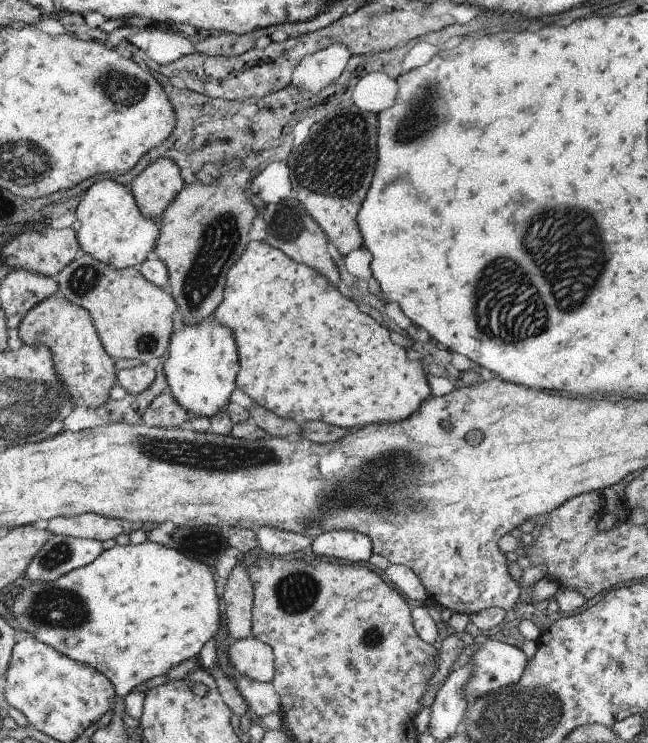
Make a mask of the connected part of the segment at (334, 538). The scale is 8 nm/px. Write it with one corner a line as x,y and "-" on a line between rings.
331,530
323,532
317,538
313,538
311,546
313,554
323,554
347,562
365,562
373,550
369,546
369,540
363,534
357,532
345,532
345,530

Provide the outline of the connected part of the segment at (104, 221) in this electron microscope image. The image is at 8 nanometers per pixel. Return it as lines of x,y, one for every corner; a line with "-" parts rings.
97,180
79,200
75,210
77,214
77,242
81,254
93,256
105,264
111,264
117,270
137,268
145,262
147,254
157,246
159,238
159,220
145,218
137,208
135,196
129,186
121,186
113,180

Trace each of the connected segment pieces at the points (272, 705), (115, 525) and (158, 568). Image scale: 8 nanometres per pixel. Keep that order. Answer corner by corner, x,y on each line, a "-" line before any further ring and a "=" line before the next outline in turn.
247,676
235,678
239,696
247,702
247,712
253,712
255,718
263,718
267,714
279,714
281,712
281,700
279,694
271,684
259,684
249,680
=
81,514
73,518
53,518
45,526
51,536
83,538
83,540
113,540
113,536
123,532
121,520
105,518
99,514
=
155,542
113,546
101,552
91,564
71,570
69,574
53,580
51,584
39,584
35,596
35,628
33,628
33,584
13,600
13,626
29,632
43,644
53,646
63,656
89,664
105,676
113,688
115,696
123,698
133,688
145,684
147,680
175,670
185,660
195,660
201,648
215,638
219,630
219,596
215,590
215,580
211,568
201,560
193,560
175,548
167,548

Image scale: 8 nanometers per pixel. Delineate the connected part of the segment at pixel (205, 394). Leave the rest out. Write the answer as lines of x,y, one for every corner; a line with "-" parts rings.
215,320
193,322
191,326
183,324
181,330
171,332
165,356
163,372
169,384
167,390
185,410
207,418
219,408
225,410
229,394
237,388
235,378
239,372
239,354
231,328
225,328

